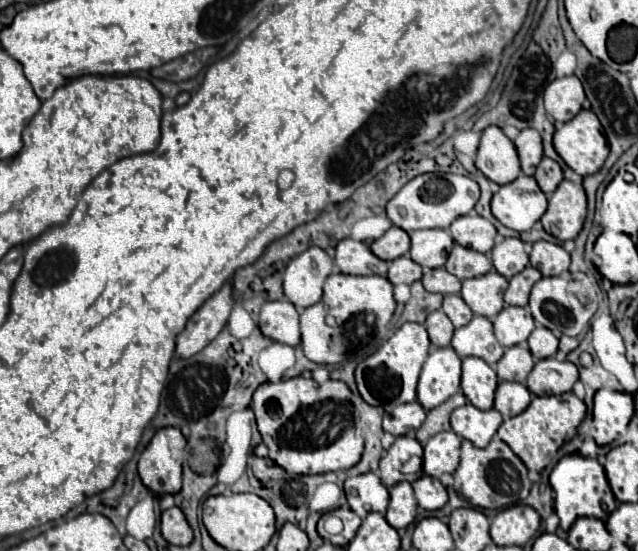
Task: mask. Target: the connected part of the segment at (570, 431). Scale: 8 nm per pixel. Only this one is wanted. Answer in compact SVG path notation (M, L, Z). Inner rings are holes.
M566 392L560 396L536 396L522 414L502 422L502 426L498 428L498 436L514 450L514 454L526 464L528 470L540 472L548 466L558 448L576 436L584 414L586 404L574 392Z

